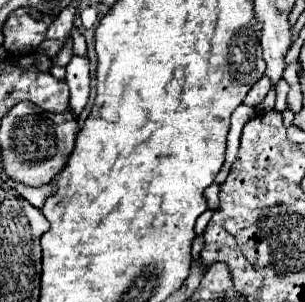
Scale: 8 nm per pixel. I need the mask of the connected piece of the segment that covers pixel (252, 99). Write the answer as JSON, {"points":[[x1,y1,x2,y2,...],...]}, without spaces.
{"points":[[264,75,264,77,262,77,262,79,252,87,252,91,246,95,244,103,246,103,246,105,252,105,252,107,260,105,260,101,262,101,264,95,268,93,268,89,270,89,270,79]]}

